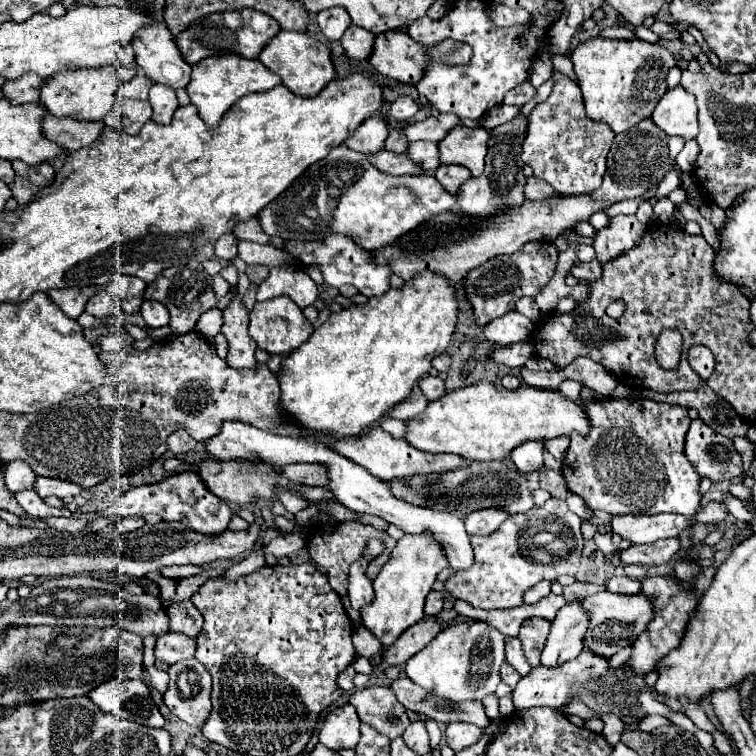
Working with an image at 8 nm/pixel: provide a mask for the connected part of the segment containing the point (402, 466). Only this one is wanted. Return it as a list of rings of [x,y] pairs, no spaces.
[[[370,428],[362,434],[358,434],[358,436],[350,436],[350,440],[338,440],[338,444],[334,444],[334,450],[340,456],[346,456],[348,460],[360,464],[372,476],[376,476],[384,482],[394,480],[394,478],[410,478],[410,476],[416,476],[416,474],[450,472],[450,470],[456,470],[460,466],[468,464],[468,460],[462,460],[460,456],[450,456],[450,454],[436,454],[434,456],[434,454],[428,454],[428,452],[420,452],[420,450],[412,448],[408,442],[390,436],[382,428]]]

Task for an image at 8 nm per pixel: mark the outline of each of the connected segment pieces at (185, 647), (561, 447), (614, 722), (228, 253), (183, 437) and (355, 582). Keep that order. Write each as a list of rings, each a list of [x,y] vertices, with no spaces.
[[[168,632],[168,634],[162,634],[158,640],[156,640],[156,658],[162,660],[162,662],[168,662],[168,664],[176,664],[180,660],[188,660],[188,658],[194,658],[194,652],[196,652],[196,640],[194,638],[188,638],[184,634],[176,634],[176,632]]]
[[[558,436],[558,438],[554,438],[554,440],[548,440],[548,442],[546,442],[546,448],[548,448],[548,452],[550,452],[556,460],[564,460],[568,444],[570,444],[568,436]]]
[[[598,712],[598,718],[604,722],[602,736],[606,738],[608,744],[616,746],[620,742],[620,736],[622,736],[622,730],[626,728],[626,724],[612,712]]]
[[[228,232],[226,236],[222,236],[216,244],[216,256],[222,260],[232,260],[236,256],[236,246],[238,246],[238,238],[234,232]]]
[[[176,430],[176,432],[172,432],[172,434],[168,436],[166,444],[168,444],[168,450],[174,452],[174,454],[188,454],[188,452],[194,450],[194,446],[196,446],[196,442],[188,436],[186,430]]]
[[[352,564],[350,568],[350,588],[348,588],[348,598],[354,610],[364,608],[374,600],[374,590],[372,590],[372,580],[364,576],[364,568],[360,564]]]

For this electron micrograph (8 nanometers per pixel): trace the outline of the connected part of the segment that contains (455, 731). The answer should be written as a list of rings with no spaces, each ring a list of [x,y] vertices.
[[[452,722],[452,724],[448,724],[444,734],[446,734],[446,744],[454,752],[460,752],[460,750],[476,744],[482,738],[484,730],[474,724],[468,724],[468,722]]]

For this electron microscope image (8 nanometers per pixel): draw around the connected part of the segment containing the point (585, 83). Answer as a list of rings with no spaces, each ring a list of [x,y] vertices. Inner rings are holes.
[[[590,38],[578,44],[570,60],[574,72],[578,74],[578,86],[584,94],[586,114],[592,120],[604,120],[616,134],[630,130],[644,118],[650,118],[654,106],[664,96],[668,70],[676,66],[672,52],[662,42],[646,40],[610,40],[610,38]],[[626,102],[638,112],[626,112]]]

